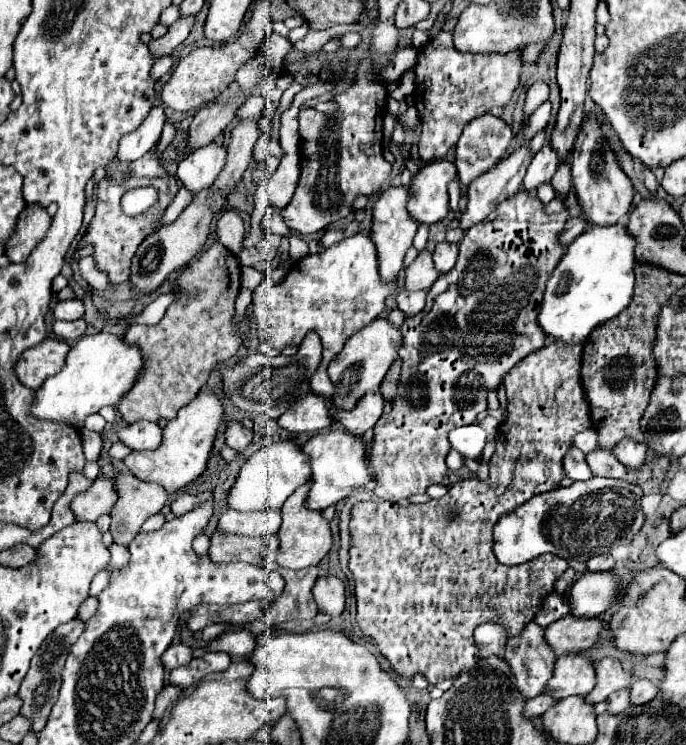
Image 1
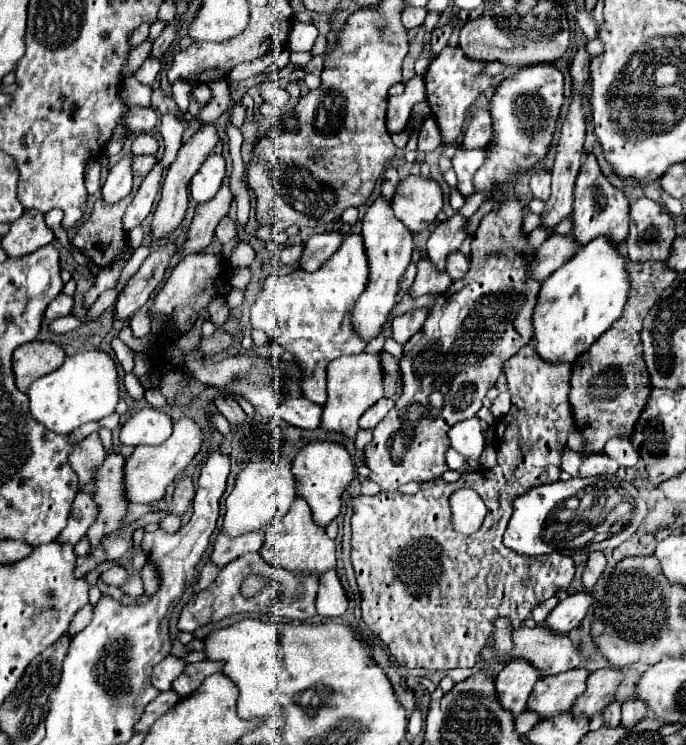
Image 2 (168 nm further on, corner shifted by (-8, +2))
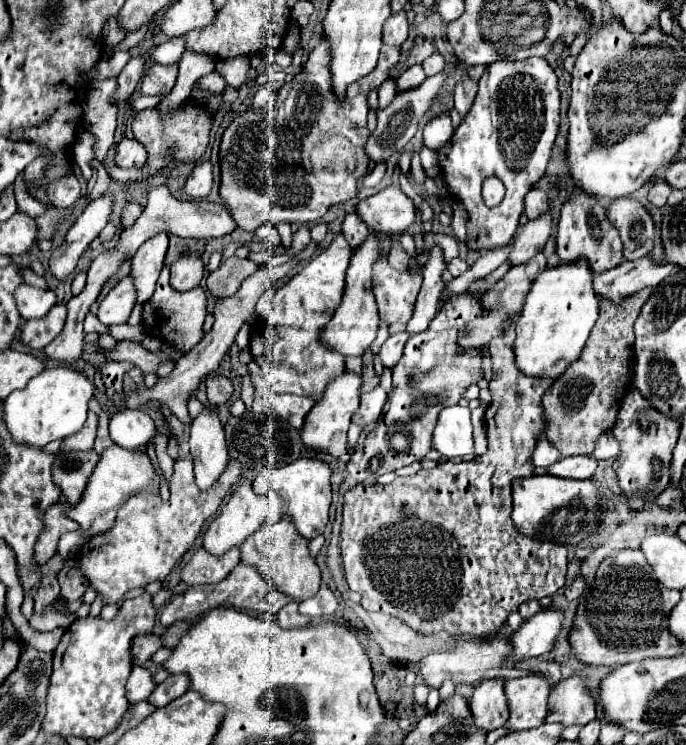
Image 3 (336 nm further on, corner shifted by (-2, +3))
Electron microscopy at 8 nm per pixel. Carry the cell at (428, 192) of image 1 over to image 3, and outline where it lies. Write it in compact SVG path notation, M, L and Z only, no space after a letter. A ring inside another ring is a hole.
M390 185L380 193L360 201L356 213L368 223L370 231L398 235L414 223L416 203L400 187Z

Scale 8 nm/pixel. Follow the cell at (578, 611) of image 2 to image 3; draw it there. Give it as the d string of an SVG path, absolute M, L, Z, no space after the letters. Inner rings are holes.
M556 607L540 609L536 615L526 619L522 627L512 635L514 659L522 661L528 657L550 653L558 633L562 631L564 619L566 619L566 613Z

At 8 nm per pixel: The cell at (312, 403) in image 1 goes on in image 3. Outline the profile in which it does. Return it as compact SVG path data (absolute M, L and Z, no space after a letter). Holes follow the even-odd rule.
M276 395L272 403L272 409L296 429L304 425L304 419L312 407L314 407L312 399L298 395Z

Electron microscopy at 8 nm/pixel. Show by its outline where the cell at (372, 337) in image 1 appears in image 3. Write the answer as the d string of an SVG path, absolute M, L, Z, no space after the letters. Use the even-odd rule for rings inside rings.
M342 371L340 375L336 375L334 379L328 381L326 391L322 401L318 401L310 415L306 417L306 423L302 427L302 441L316 451L324 451L328 455L344 455L346 447L348 447L348 427L350 427L350 419L354 415L354 411L360 407L360 395L362 395L362 375L352 373L352 371Z

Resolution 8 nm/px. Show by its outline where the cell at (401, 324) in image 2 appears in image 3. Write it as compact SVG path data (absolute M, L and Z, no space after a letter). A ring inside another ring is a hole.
M400 331L400 333L390 335L390 337L386 339L386 343L384 343L382 349L380 349L380 357L382 357L384 367L390 367L390 369L392 369L392 367L398 363L398 359L402 357L402 349L404 349L408 337L410 337L410 333Z

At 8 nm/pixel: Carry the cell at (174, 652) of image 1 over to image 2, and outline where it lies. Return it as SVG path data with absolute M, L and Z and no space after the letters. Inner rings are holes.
M166 656L160 664L156 664L156 668L152 670L152 678L150 684L158 690L158 692L166 692L172 688L172 682L182 674L184 670L184 660L174 658L174 656Z

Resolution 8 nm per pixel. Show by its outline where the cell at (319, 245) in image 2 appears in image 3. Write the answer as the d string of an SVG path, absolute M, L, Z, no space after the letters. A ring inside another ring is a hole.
M290 259L290 261L286 261L286 263L280 265L280 267L270 267L270 265L268 265L268 267L260 267L254 275L250 275L250 277L240 285L240 289L236 291L236 295L226 297L226 299L218 299L218 301L216 301L216 307L214 307L214 317L216 317L214 327L204 335L204 339L202 339L190 353L186 353L186 355L174 365L174 371L170 373L170 379L168 379L168 377L162 377L152 389L124 393L124 405L126 405L128 409L136 409L138 405L148 403L148 401L168 403L168 407L178 415L178 419L182 423L190 423L192 419L188 413L186 401L188 401L190 393L198 387L198 381L201 381L202 377L206 377L217 370L222 361L222 357L226 355L226 351L228 351L230 345L234 343L236 333L238 333L240 327L248 321L248 317L252 315L258 297L268 289L268 285L270 285L272 281L278 281L278 279L286 277L290 271L296 269L296 265L300 265L300 261Z

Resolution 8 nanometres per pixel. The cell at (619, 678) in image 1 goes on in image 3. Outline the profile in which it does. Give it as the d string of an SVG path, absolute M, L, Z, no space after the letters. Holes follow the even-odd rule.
M574 675L560 679L558 687L554 685L554 695L550 695L550 719L546 723L562 725L586 725L596 719L596 699L586 685L586 677Z

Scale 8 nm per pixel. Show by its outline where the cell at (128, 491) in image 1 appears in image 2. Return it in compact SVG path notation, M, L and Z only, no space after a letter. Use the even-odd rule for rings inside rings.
M108 454L102 466L94 472L94 502L98 506L96 522L88 528L88 540L90 540L90 552L96 548L100 538L114 532L120 526L120 520L126 514L128 502L124 500L124 456L120 454Z

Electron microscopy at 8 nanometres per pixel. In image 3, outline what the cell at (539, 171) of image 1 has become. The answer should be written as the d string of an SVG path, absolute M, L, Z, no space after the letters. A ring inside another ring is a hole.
M534 187L526 195L526 215L528 215L528 219L536 219L540 215L540 211L546 211L546 203L548 203L548 195Z

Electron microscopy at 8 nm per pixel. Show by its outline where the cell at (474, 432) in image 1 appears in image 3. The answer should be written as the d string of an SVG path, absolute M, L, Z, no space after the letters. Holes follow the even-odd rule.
M444 407L434 429L434 449L448 459L464 459L474 451L468 407Z

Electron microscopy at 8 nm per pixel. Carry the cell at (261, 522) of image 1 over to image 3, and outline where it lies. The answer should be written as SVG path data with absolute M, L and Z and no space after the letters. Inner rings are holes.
M232 547L224 555L216 557L206 549L198 549L188 565L182 569L182 581L188 585L204 585L204 583L220 583L230 569L240 563L240 547Z

